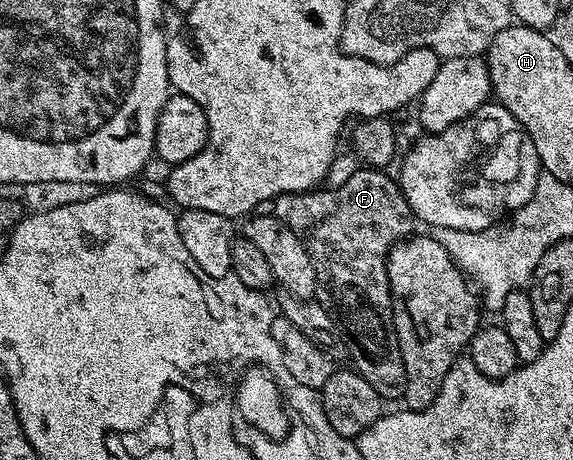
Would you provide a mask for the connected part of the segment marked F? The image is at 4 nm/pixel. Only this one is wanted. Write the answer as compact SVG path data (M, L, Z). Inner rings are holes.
M359 168L340 186L332 190L304 190L301 194L281 194L273 202L273 213L302 238L311 258L319 258L323 266L323 300L335 310L335 327L341 335L341 346L351 357L350 365L373 387L384 400L402 399L405 392L405 364L401 360L401 348L395 335L393 312L391 311L391 289L387 279L387 254L396 242L412 237L417 219L398 181L379 168Z

